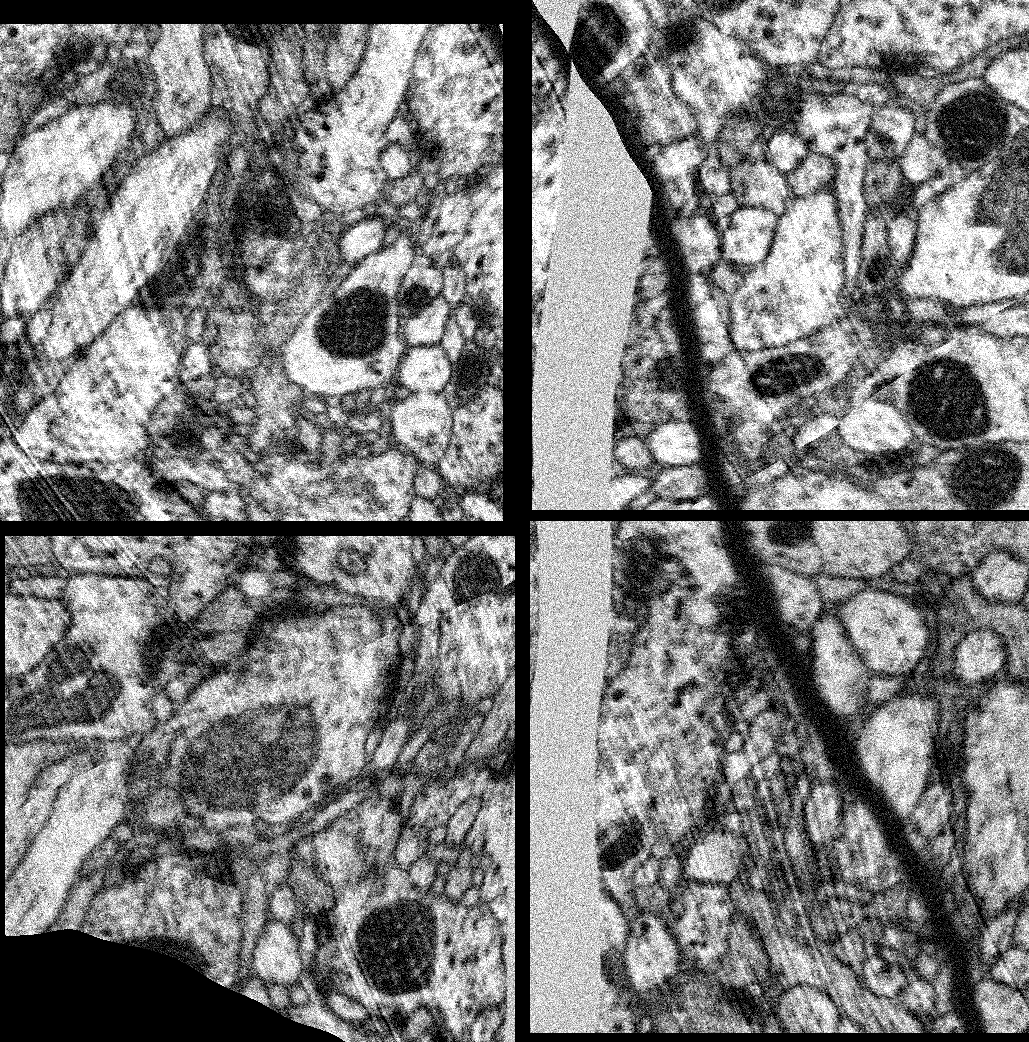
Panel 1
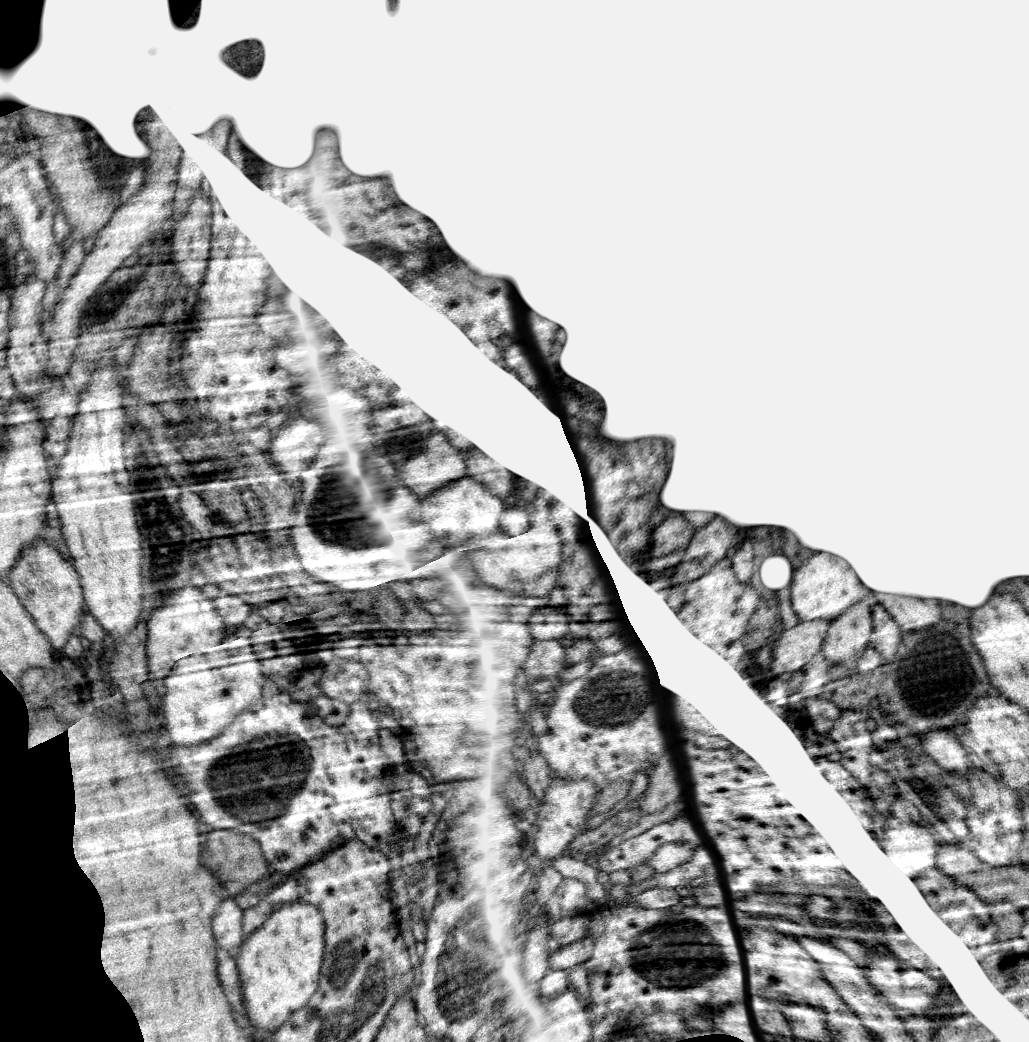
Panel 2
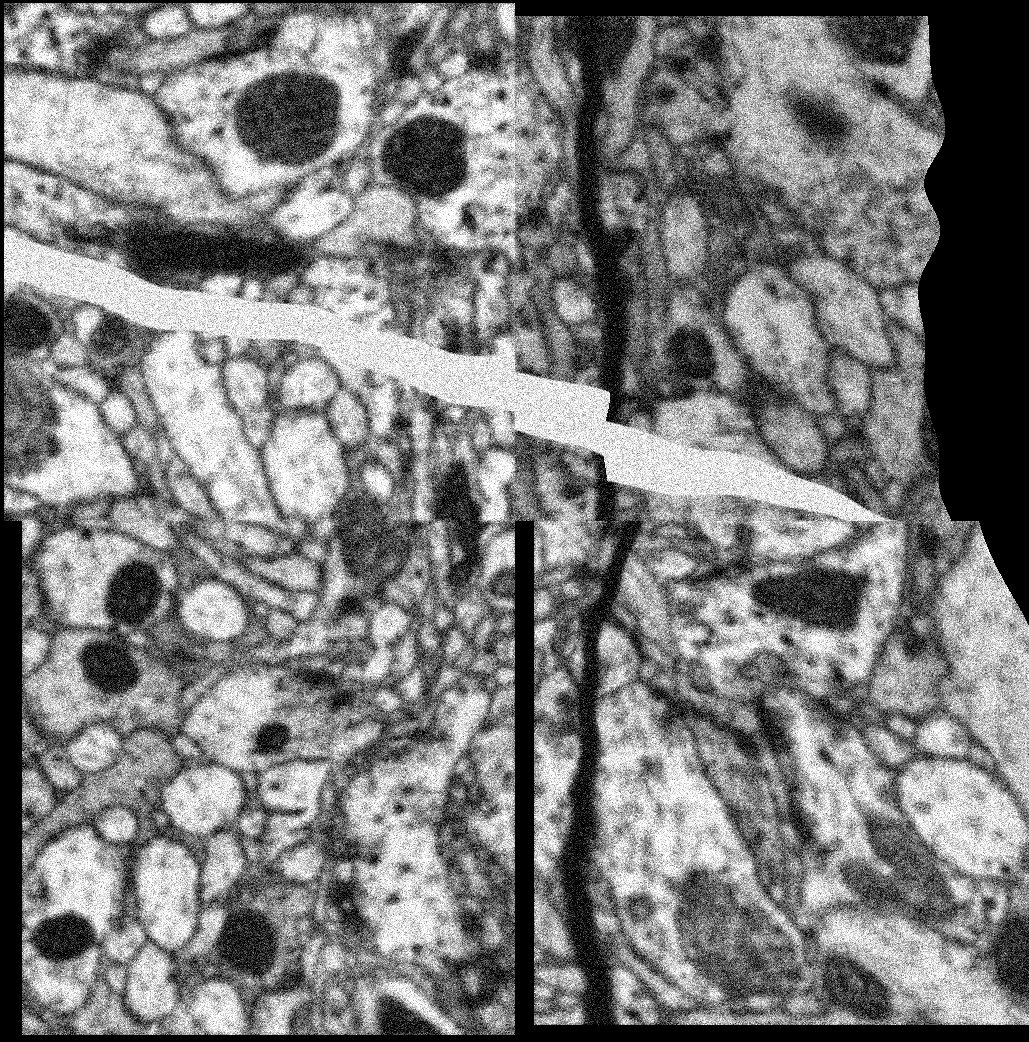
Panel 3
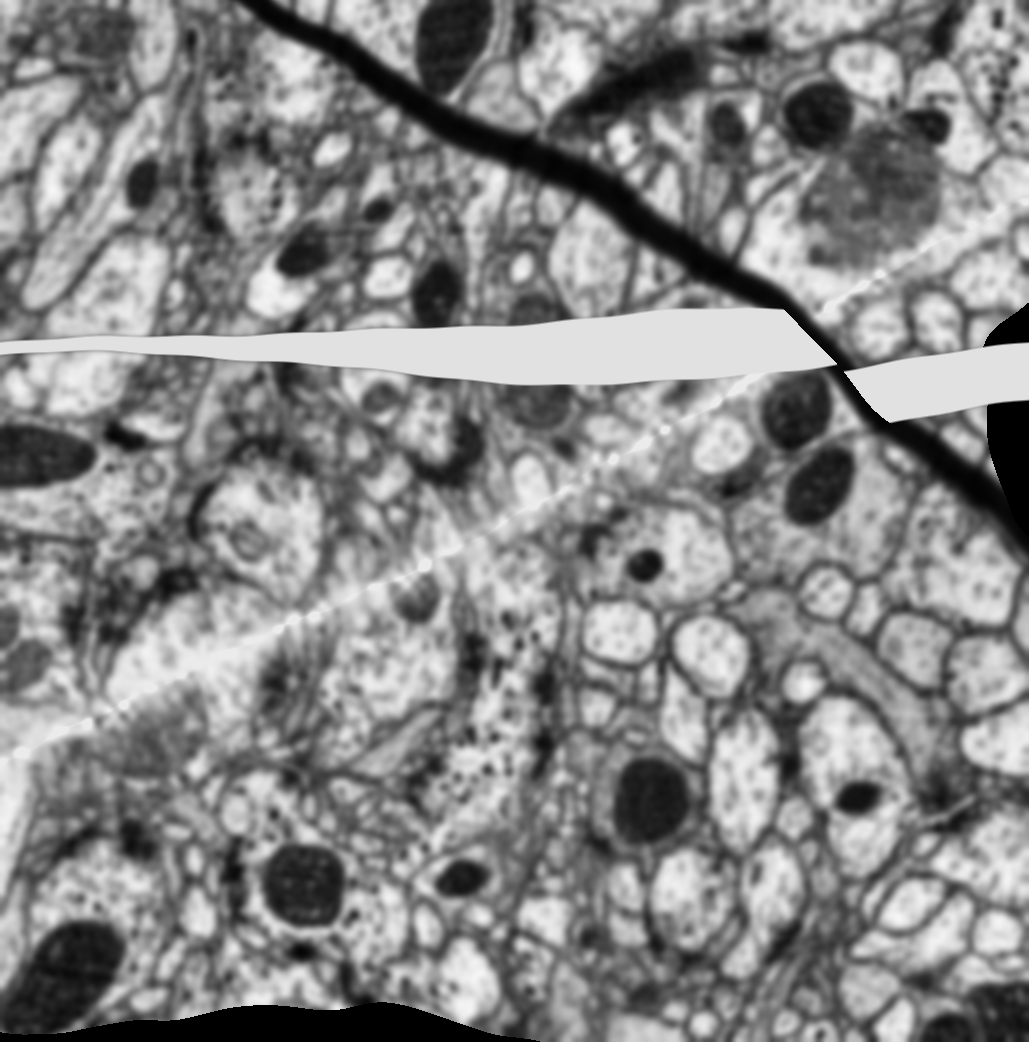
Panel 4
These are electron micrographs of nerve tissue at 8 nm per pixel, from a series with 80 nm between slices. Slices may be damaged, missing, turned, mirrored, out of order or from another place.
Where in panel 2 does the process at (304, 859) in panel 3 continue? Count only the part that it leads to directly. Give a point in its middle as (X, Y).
(850, 635)

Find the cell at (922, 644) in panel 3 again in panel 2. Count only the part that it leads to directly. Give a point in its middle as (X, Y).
(238, 861)

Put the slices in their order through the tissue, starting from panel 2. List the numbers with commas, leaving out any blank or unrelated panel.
2, 1, 4, 3

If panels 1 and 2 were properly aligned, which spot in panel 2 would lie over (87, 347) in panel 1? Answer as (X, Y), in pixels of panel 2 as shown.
(142, 632)

